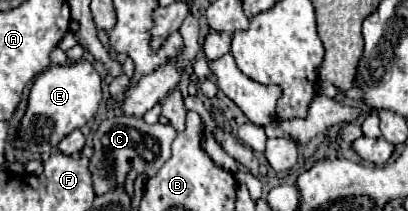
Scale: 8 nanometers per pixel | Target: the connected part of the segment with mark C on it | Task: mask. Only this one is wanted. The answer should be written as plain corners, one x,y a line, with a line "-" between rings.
117,114
113,118
107,118
99,124
93,146
95,154
91,158
91,174
95,184
95,194
105,194
105,190
111,190
117,186
117,182
125,184
125,176
129,168
135,168
139,174
147,174
149,178
167,162
171,154
171,142
175,140
175,128
163,126
163,124
145,124
143,118
133,118
125,114

